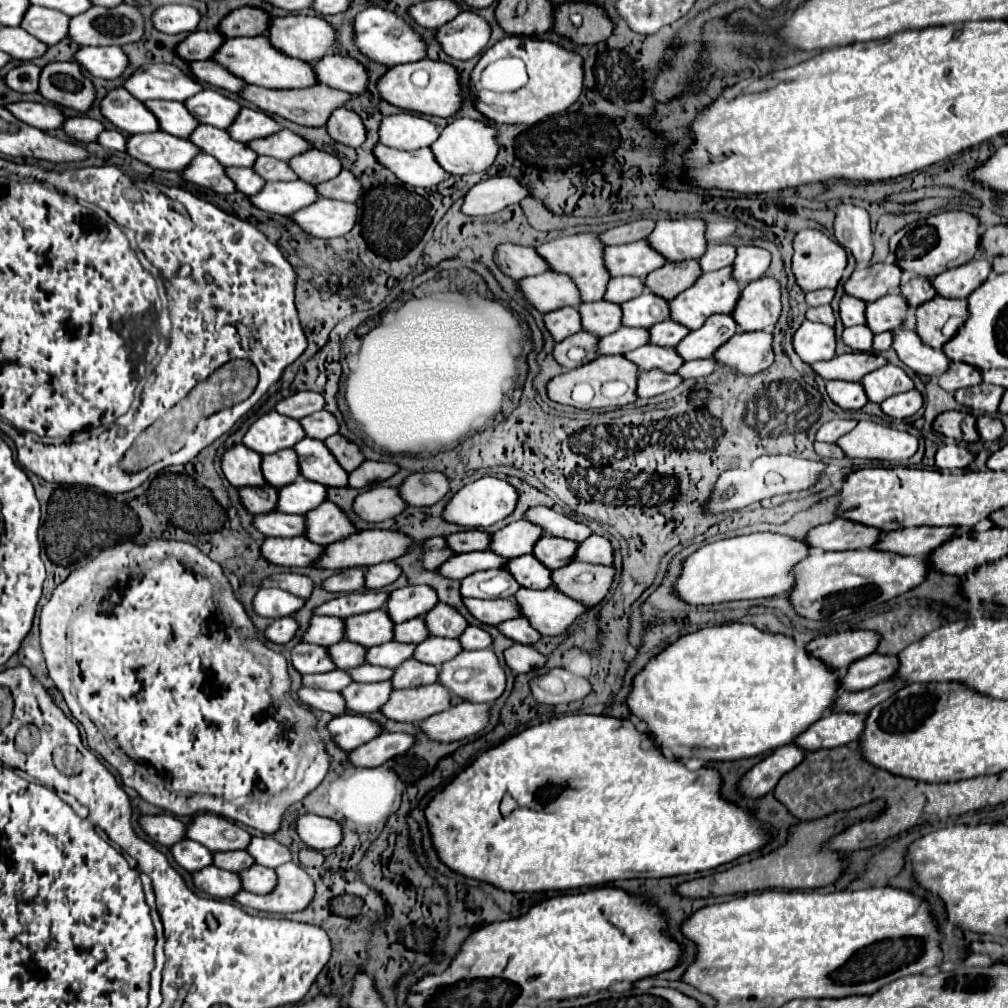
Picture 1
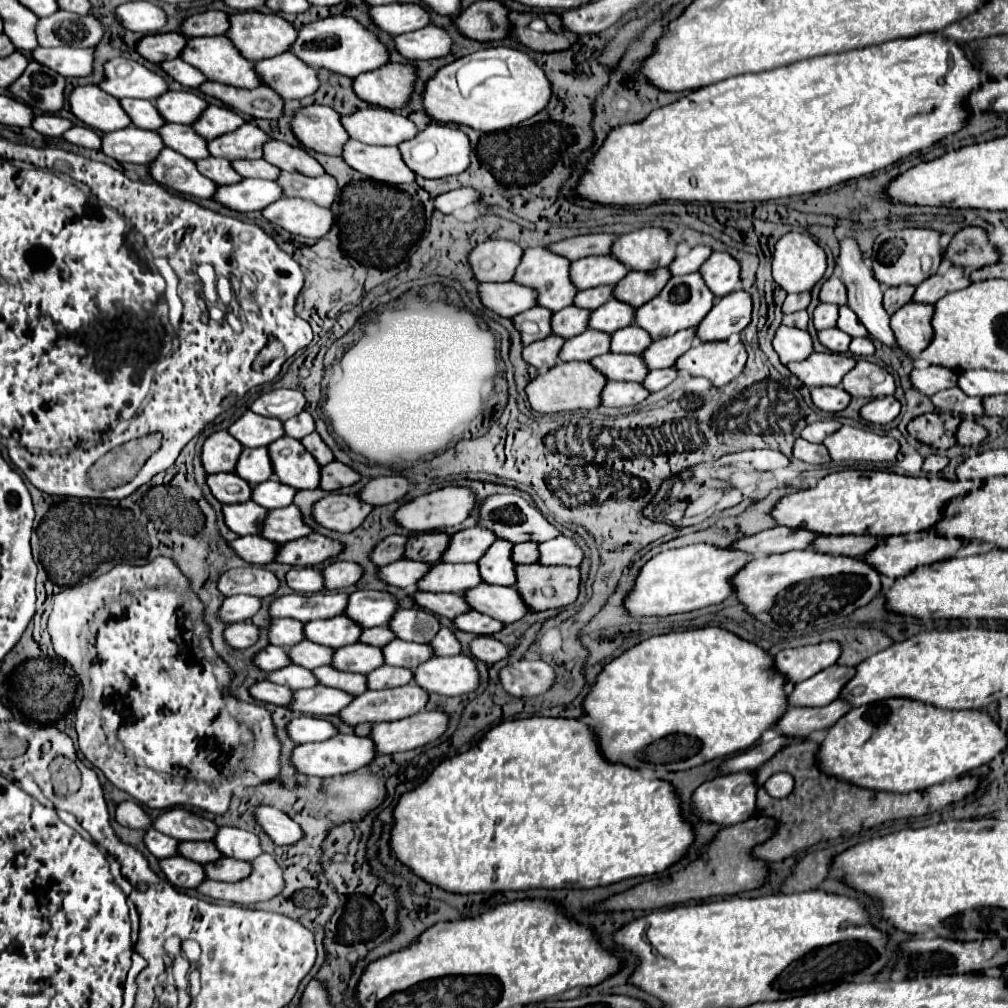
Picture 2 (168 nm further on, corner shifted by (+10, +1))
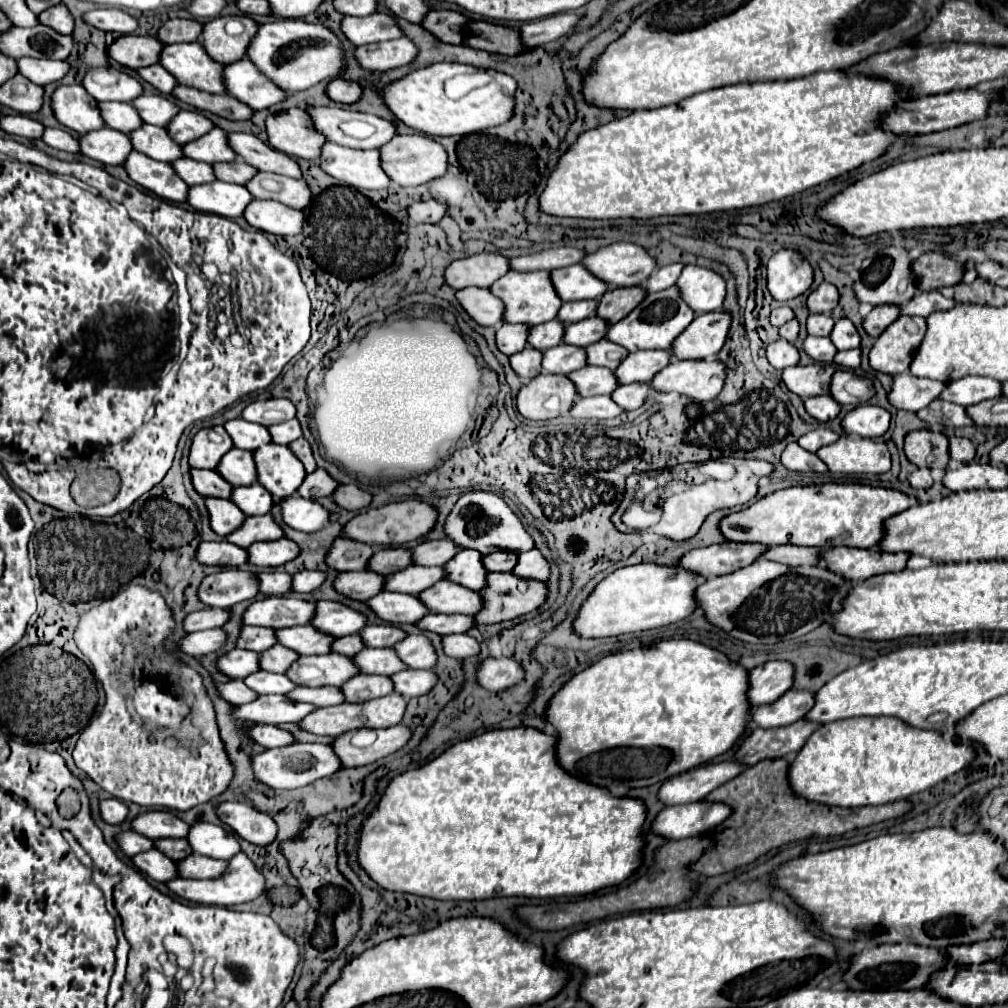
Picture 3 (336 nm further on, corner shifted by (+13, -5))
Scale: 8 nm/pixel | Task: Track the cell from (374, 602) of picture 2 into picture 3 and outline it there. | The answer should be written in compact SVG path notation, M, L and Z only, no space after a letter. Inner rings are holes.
M317 601L317 611L311 625L333 637L345 637L359 633L367 625L367 617L343 603Z

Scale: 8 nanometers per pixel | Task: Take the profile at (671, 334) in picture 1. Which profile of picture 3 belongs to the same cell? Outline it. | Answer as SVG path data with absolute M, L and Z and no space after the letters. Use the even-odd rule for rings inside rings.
M601 339L587 347L587 363L609 367L611 371L615 371L625 357L627 357L625 347L617 347L617 343L609 343L609 339Z

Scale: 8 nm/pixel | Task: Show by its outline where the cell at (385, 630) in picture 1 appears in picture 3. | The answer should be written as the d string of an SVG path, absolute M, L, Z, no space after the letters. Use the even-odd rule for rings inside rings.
M303 625L303 627L277 629L277 641L297 651L299 655L321 655L321 653L331 653L335 637L317 631L313 625Z

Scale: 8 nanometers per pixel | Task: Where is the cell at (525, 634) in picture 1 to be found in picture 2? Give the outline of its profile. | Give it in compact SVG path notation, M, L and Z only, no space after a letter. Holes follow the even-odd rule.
M470 611L470 613L462 613L458 617L452 619L454 627L460 629L460 631L470 631L474 635L492 635L496 631L500 631L504 625L484 613L476 613L476 611Z

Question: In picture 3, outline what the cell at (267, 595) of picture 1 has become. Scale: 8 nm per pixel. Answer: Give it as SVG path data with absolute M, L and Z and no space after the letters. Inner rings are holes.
M207 607L195 613L189 613L185 617L185 629L189 633L193 631L203 631L203 629L215 629L223 627L229 621L231 613L227 609L217 609L217 607Z

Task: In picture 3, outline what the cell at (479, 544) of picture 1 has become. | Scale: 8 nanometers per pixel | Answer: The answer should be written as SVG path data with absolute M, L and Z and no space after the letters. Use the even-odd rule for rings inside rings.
M405 547L379 549L377 553L373 553L369 561L369 569L381 575L397 573L409 565L413 565L413 555L411 555L411 549L405 549Z

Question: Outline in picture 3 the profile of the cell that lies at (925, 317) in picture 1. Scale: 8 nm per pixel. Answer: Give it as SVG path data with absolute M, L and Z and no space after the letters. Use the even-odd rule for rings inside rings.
M899 315L895 323L891 323L881 337L877 337L871 353L869 363L875 371L897 375L909 369L921 339L925 337L927 323L923 317L909 317Z

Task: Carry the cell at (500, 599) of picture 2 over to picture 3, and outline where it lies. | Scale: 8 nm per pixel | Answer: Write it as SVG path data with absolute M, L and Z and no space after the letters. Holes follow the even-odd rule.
M441 581L427 591L419 593L419 599L433 613L463 613L477 615L483 607L483 599L479 591L469 591L467 587L457 587L457 583Z

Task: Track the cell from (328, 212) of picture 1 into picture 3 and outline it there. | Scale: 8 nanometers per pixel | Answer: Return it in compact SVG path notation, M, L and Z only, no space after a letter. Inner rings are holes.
M251 201L245 209L245 219L259 231L273 235L301 235L305 213L285 207L277 201Z

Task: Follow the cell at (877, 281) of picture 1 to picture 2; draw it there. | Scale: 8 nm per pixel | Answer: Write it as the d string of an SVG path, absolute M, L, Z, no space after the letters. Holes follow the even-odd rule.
M832 275L828 281L824 281L818 299L820 299L820 303L844 305L844 303L846 303L846 289L844 289L844 283L842 283L836 275Z

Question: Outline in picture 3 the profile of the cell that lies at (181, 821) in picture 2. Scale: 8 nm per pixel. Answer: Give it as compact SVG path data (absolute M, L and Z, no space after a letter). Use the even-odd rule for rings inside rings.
M147 811L141 813L137 819L133 819L133 831L157 841L157 839L177 839L189 835L189 825L175 817L169 811Z

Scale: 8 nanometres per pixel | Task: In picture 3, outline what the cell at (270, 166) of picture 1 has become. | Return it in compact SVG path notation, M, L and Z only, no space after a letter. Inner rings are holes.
M233 161L233 163L215 163L215 175L219 181L227 181L227 183L241 183L245 185L249 179L253 179L253 175L257 175L259 171L255 167L249 167L245 161Z

